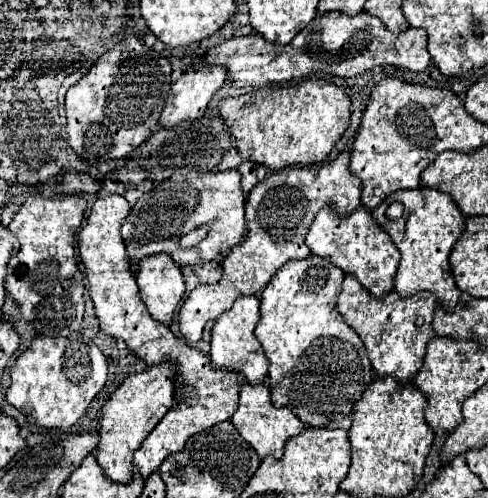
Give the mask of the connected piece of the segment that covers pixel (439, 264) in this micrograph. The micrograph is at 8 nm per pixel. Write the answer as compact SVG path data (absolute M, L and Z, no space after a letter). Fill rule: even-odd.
M420 186L416 190L396 190L386 200L382 200L380 206L372 210L372 216L380 224L380 228L390 234L392 242L402 254L400 266L394 278L394 290L400 296L414 296L422 290L430 290L436 294L442 306L454 308L460 298L460 290L454 282L448 260L450 260L450 252L454 244L458 242L458 238L462 236L466 228L466 218L456 206L456 202L444 192L438 192L428 186ZM392 202L404 204L404 216L398 220L390 220L386 216L386 208Z

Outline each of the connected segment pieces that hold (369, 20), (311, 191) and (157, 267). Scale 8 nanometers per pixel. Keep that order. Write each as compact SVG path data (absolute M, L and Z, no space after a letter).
M366 10L354 16L330 12L330 14L318 14L286 46L266 42L260 34L254 32L248 36L226 40L220 46L208 50L202 62L224 64L228 68L228 76L234 86L264 86L268 82L286 82L316 72L334 76L358 76L382 64L424 72L430 64L430 54L426 44L428 44L428 34L422 28L408 28L402 34L394 34L382 26L380 18L366 14Z
M346 150L332 162L310 168L284 168L258 182L246 200L248 232L238 246L234 246L232 254L224 258L220 282L194 288L180 308L180 332L186 342L200 340L206 322L216 320L222 312L230 310L238 296L258 294L288 260L306 258L310 248L304 244L304 236L318 210L326 204L334 204L336 210L346 216L360 206L360 192L362 182L350 172L350 152Z
M166 254L148 256L138 262L136 280L152 318L170 326L174 310L186 290L180 268Z

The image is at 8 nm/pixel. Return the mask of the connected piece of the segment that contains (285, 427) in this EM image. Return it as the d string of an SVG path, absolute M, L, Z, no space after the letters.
M264 384L240 386L240 404L238 404L238 410L232 414L232 424L242 434L242 438L258 452L260 458L266 458L268 454L282 458L286 440L304 430L304 424L300 422L300 418L292 414L288 408L274 408L270 400L270 390Z

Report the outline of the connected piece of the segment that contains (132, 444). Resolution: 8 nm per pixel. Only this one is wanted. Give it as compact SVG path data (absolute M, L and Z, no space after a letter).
M166 360L156 366L148 366L138 374L130 374L110 396L102 408L100 422L100 442L96 448L96 460L104 468L106 476L114 482L128 482L134 474L132 454L144 442L144 438L154 430L162 416L172 408L174 400L174 378L178 374L178 364Z

